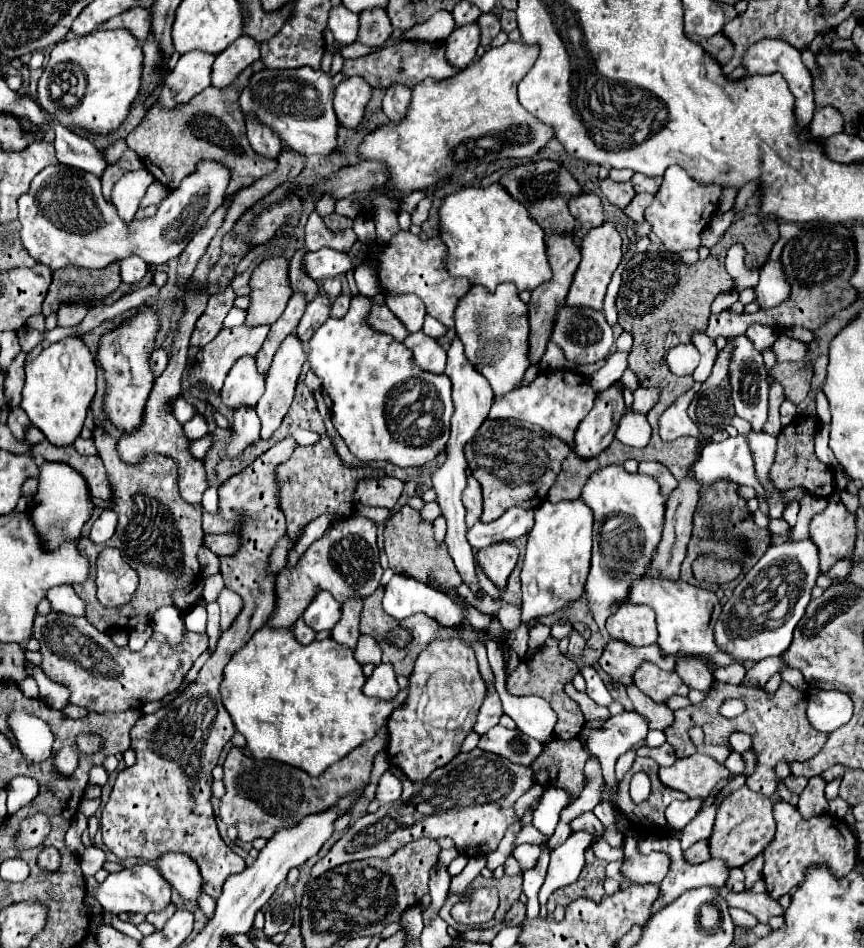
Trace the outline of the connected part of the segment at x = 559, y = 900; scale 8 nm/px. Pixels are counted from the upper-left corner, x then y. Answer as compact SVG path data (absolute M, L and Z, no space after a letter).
M591 849L585 851L585 859L587 859L587 863L585 863L577 883L561 887L549 897L549 903L547 903L549 913L553 913L557 905L565 907L567 903L571 903L575 899L587 897L587 899L595 899L595 903L599 899L603 899L603 895L605 895L603 881L605 881L605 865L607 863L603 859L597 859Z

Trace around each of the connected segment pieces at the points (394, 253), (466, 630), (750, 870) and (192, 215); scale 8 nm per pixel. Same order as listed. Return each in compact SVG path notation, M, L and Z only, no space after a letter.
M399 231L379 255L369 255L369 259L377 261L383 293L415 293L423 299L429 315L439 319L445 327L453 327L453 311L457 301L463 297L463 293L467 293L467 289L471 289L471 283L467 279L453 279L443 265L443 257L445 245L439 237L421 241L409 231Z
M450 589L446 592L457 603L458 607L463 613L463 627L459 629L451 629L451 627L443 627L441 623L435 623L435 619L431 619L429 615L413 615L413 617L407 617L407 619L393 619L389 617L383 607L381 607L381 601L379 603L367 603L365 601L365 607L363 607L363 613L361 613L361 633L365 635L371 635L375 637L375 641L379 643L381 651L383 651L383 661L385 663L393 663L393 669L395 669L395 675L403 675L403 677L409 677L411 671L413 671L413 663L417 659L417 655L421 651L427 649L427 645L433 641L433 639L451 639L451 637L459 637L463 639L465 643L473 645L473 643L481 643L485 645L487 641L495 641L495 643L501 643L501 633L503 633L503 627L499 623L497 617L491 619L489 627L487 629L475 629L469 619L467 619L467 601L463 597L459 597L455 589Z
M757 855L755 859L751 859L749 863L745 863L745 865L741 867L741 869L743 869L743 873L745 873L745 889L751 889L751 885L753 885L755 881L759 881L759 879L761 879L763 863L765 863L763 855Z
M199 161L193 175L187 175L175 191L169 191L169 195L159 203L159 211L151 219L133 219L127 227L117 215L117 209L107 203L101 195L101 181L97 175L61 165L57 163L55 167L45 167L33 181L31 189L19 199L19 221L23 225L21 229L21 241L23 247L29 251L29 255L43 265L55 269L61 269L65 265L75 265L75 267L89 267L89 269L103 269L111 261L125 259L127 255L139 255L143 257L149 265L163 265L169 259L177 257L183 247L191 241L191 237L205 225L205 221L211 217L211 213L223 203L225 191L229 187L231 171L219 163L219 161Z

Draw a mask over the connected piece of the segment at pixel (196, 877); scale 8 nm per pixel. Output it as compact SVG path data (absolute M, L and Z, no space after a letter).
M167 853L157 859L159 873L179 891L185 901L197 903L203 893L203 877L199 875L199 867L195 867L195 859L189 855Z

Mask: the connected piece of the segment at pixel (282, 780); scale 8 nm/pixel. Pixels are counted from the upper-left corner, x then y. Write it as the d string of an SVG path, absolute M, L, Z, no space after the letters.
M383 727L371 741L327 767L319 777L311 777L309 773L303 773L303 769L279 761L255 761L247 757L247 747L231 747L223 763L223 783L227 793L221 799L221 819L225 825L239 827L241 841L253 841L255 837L271 839L271 835L275 835L279 829L295 827L307 815L331 809L351 791L363 791L371 781L373 759L385 749L385 745L387 729Z

